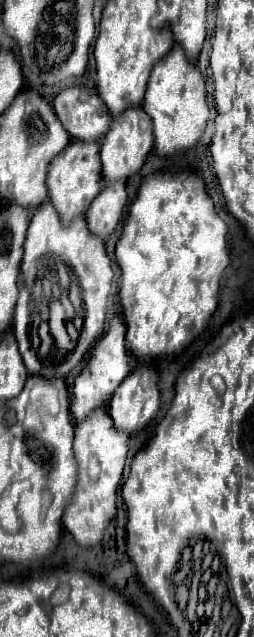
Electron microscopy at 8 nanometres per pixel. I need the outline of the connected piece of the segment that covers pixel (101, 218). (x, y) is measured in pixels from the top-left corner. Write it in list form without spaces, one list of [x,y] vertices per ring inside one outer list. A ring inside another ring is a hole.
[[[122,181],[106,183],[106,187],[100,191],[100,195],[92,201],[90,209],[86,211],[88,229],[96,237],[108,239],[122,221],[126,199],[126,185]]]

